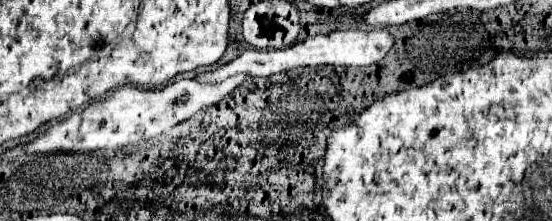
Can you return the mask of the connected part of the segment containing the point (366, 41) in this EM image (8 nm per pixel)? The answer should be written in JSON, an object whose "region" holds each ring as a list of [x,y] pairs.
{"region":[[[382,28],[382,30],[334,30],[330,34],[316,34],[308,36],[304,42],[296,42],[294,46],[282,48],[282,50],[246,50],[226,66],[220,66],[214,72],[198,74],[196,80],[200,82],[222,82],[234,74],[250,74],[250,76],[272,76],[278,72],[288,72],[298,66],[370,66],[380,62],[388,50],[394,46],[394,36]]]}

